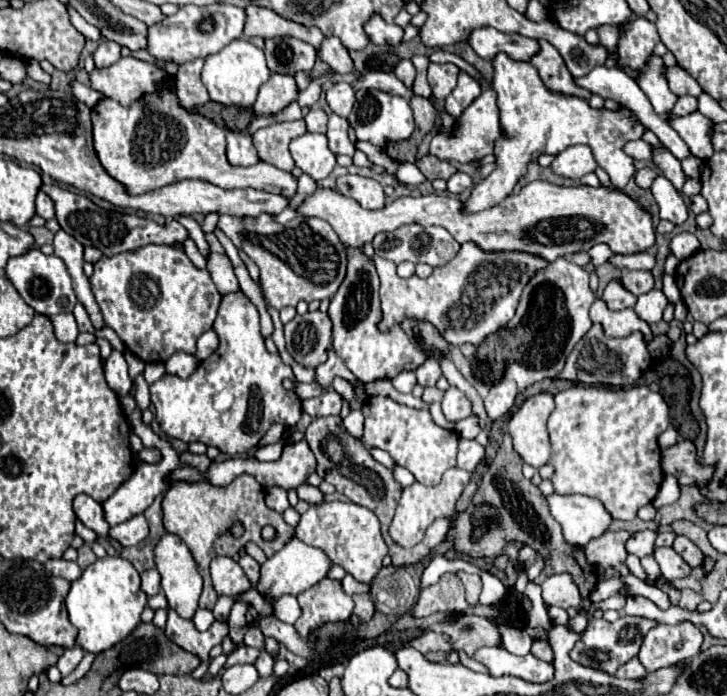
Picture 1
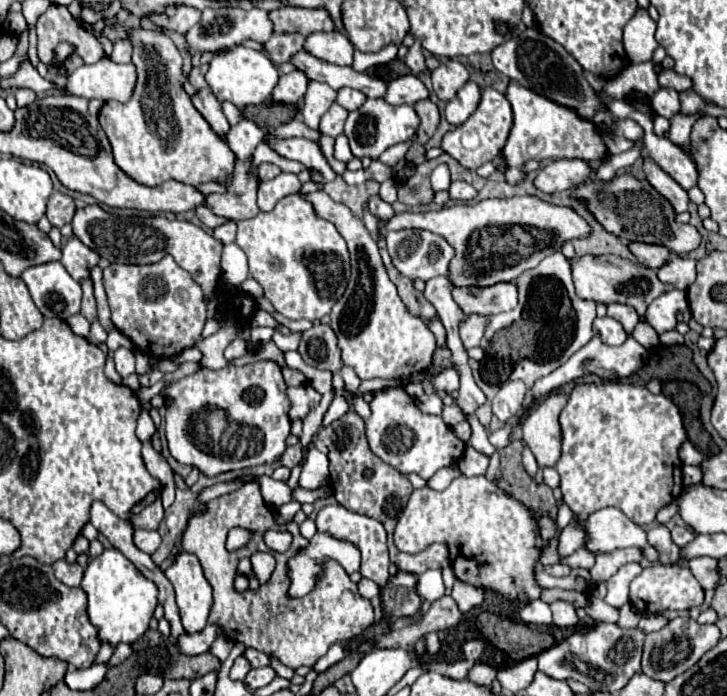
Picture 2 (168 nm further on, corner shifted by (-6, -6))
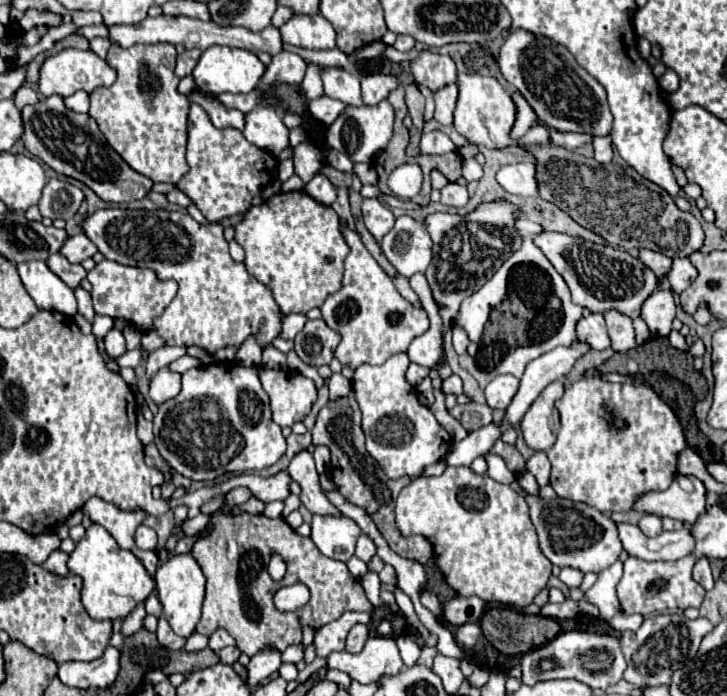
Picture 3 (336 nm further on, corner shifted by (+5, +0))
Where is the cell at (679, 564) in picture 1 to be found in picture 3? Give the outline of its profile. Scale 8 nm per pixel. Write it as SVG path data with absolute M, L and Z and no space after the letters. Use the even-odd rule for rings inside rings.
M644 514L642 520L638 522L640 530L646 534L646 536L658 536L662 532L662 522L658 516L654 514Z

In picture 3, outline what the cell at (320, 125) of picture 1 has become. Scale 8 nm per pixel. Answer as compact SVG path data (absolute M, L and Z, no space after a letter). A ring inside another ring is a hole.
M320 96L308 104L308 112L312 114L312 118L320 120L326 126L330 126L336 120L336 116L340 116L340 112L344 108L346 108L344 102L328 98L328 96Z

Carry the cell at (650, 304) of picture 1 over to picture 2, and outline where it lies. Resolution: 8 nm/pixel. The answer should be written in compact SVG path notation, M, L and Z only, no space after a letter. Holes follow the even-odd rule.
M671 290L655 298L655 302L651 302L645 318L659 334L663 334L677 326L677 314L685 312L687 306L687 292Z

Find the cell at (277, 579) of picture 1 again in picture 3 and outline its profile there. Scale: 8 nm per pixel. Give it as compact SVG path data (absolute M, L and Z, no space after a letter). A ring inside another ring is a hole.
M314 516L310 526L312 526L310 538L324 556L340 562L348 562L354 556L356 540L362 532L350 518Z

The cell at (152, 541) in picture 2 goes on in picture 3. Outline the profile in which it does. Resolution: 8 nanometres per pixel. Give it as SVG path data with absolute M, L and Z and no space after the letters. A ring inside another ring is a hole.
M140 524L140 528L134 534L136 546L142 550L154 550L156 548L156 532L144 524Z

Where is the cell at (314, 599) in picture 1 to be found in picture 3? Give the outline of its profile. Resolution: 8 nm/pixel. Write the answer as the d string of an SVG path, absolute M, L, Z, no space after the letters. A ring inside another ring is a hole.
M244 486L230 490L224 496L222 508L210 514L206 528L192 544L192 556L206 576L206 598L202 618L196 626L198 634L210 636L216 628L224 628L236 640L240 652L252 658L256 652L266 652L268 648L284 652L288 646L300 644L304 626L318 630L320 626L340 618L346 610L372 612L372 604L366 598L360 580L348 572L346 564L324 556L310 538L296 534L286 520L270 520L264 514L226 512L226 506L244 504L248 498L252 498L252 494ZM272 552L278 552L288 566L286 576L280 582L272 582L266 572ZM296 582L308 586L308 604L294 612L278 612L272 602L276 590Z

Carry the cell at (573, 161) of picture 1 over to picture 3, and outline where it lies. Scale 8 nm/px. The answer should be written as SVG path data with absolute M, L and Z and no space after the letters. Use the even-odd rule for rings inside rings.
M520 162L520 164L510 164L498 170L496 174L498 184L518 196L534 196L538 190L536 182L536 164L534 162Z

